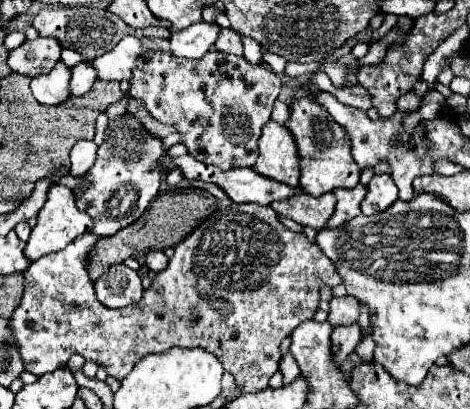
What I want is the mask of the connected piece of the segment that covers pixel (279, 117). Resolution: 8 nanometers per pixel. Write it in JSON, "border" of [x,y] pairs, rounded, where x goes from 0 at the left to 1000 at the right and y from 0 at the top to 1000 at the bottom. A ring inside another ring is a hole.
{"border":[[[587,247],[587,257],[583,257],[583,271],[579,271],[579,296],[587,296],[587,301],[604,306],[604,301],[613,296],[613,281],[617,281],[617,271],[613,271],[613,257],[609,257],[609,252],[596,252],[596,247]]]}

